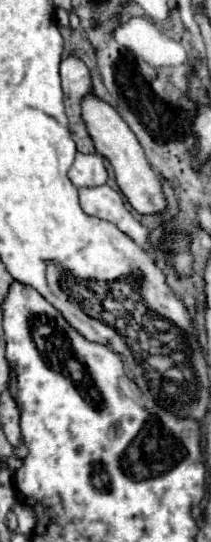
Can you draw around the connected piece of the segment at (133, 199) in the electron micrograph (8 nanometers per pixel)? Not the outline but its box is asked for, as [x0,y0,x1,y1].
[80,93,166,213]

